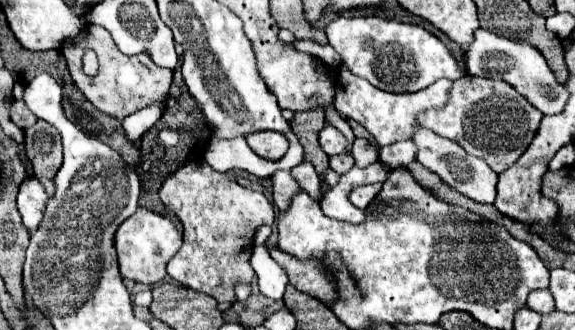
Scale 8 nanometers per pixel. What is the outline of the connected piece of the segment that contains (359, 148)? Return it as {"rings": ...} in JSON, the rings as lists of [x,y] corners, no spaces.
{"rings":[[[355,139],[353,141],[351,155],[355,157],[357,167],[367,167],[367,165],[379,161],[379,151],[373,145],[369,145],[369,141],[365,141],[365,139]]]}

